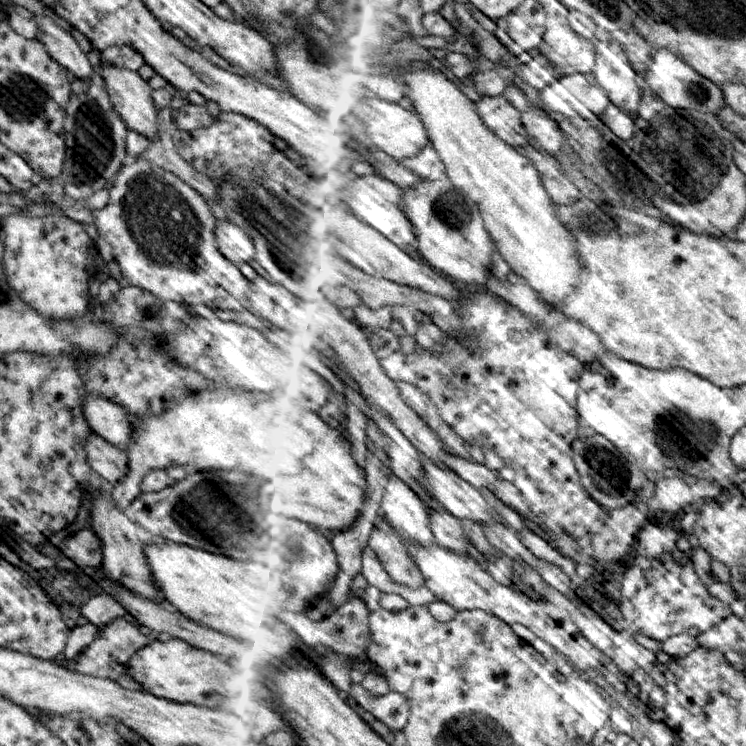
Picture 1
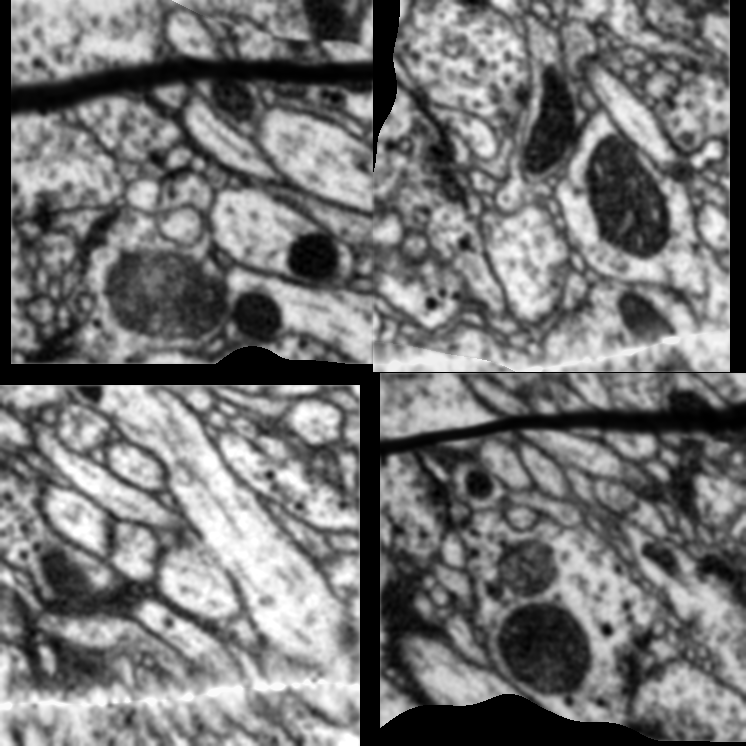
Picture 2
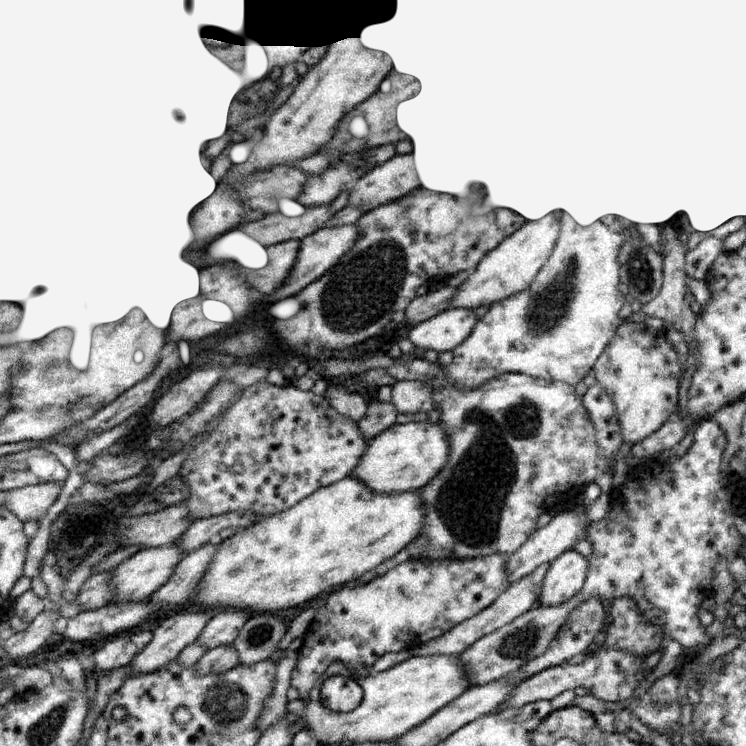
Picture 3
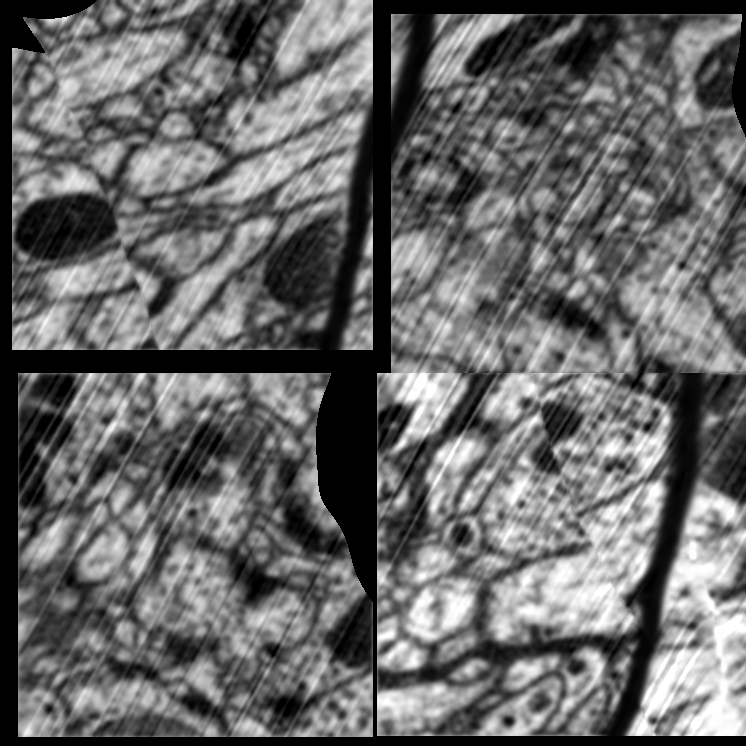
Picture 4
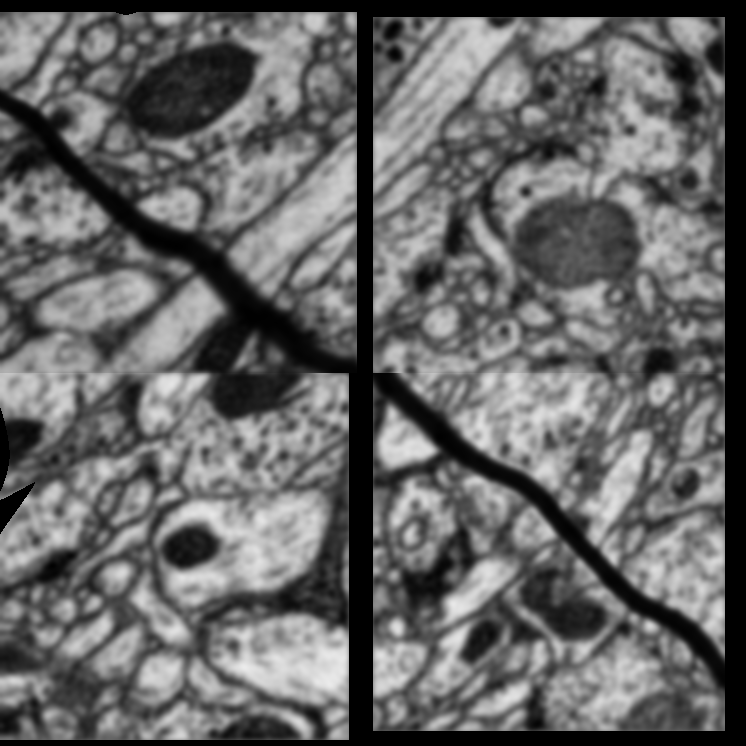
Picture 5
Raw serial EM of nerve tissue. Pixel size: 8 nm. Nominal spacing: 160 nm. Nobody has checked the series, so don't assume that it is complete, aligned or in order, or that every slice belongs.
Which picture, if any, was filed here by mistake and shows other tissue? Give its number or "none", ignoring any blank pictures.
none

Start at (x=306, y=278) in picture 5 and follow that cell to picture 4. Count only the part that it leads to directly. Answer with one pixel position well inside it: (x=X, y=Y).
(x=324, y=179)

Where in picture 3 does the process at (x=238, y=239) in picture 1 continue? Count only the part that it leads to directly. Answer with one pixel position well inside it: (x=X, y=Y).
(x=445, y=333)

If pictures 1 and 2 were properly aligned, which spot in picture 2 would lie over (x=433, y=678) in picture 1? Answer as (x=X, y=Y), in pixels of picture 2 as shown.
(x=493, y=580)

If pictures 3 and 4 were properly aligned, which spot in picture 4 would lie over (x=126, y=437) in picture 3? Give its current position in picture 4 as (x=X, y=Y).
(x=456, y=457)

